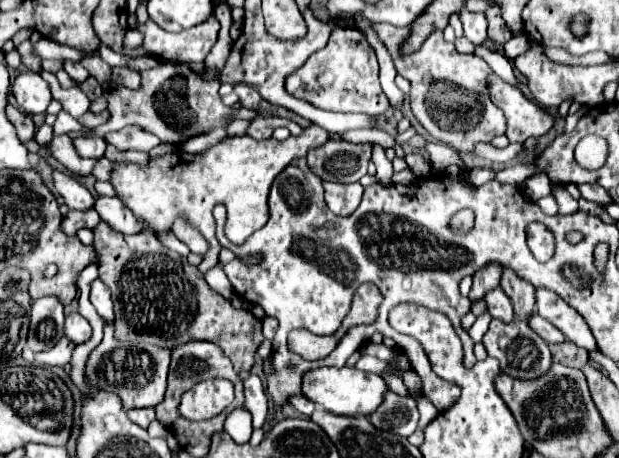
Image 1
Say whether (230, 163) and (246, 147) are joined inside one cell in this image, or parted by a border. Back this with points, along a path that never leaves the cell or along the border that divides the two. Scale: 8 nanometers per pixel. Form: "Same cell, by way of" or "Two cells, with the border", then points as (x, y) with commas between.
Same cell, by way of (235, 152)

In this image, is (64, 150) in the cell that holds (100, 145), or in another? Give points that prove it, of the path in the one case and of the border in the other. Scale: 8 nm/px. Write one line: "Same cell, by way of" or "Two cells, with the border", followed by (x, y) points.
Two cells, with the border (72, 141), (80, 156), (83, 156), (84, 158), (92, 158), (94, 160), (98, 160)

